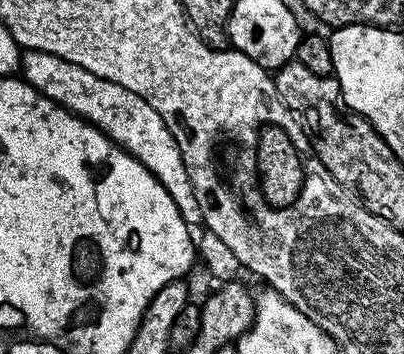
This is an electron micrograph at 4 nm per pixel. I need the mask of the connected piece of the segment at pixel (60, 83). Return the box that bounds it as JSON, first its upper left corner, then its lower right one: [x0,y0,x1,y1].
[21,50,200,226]

